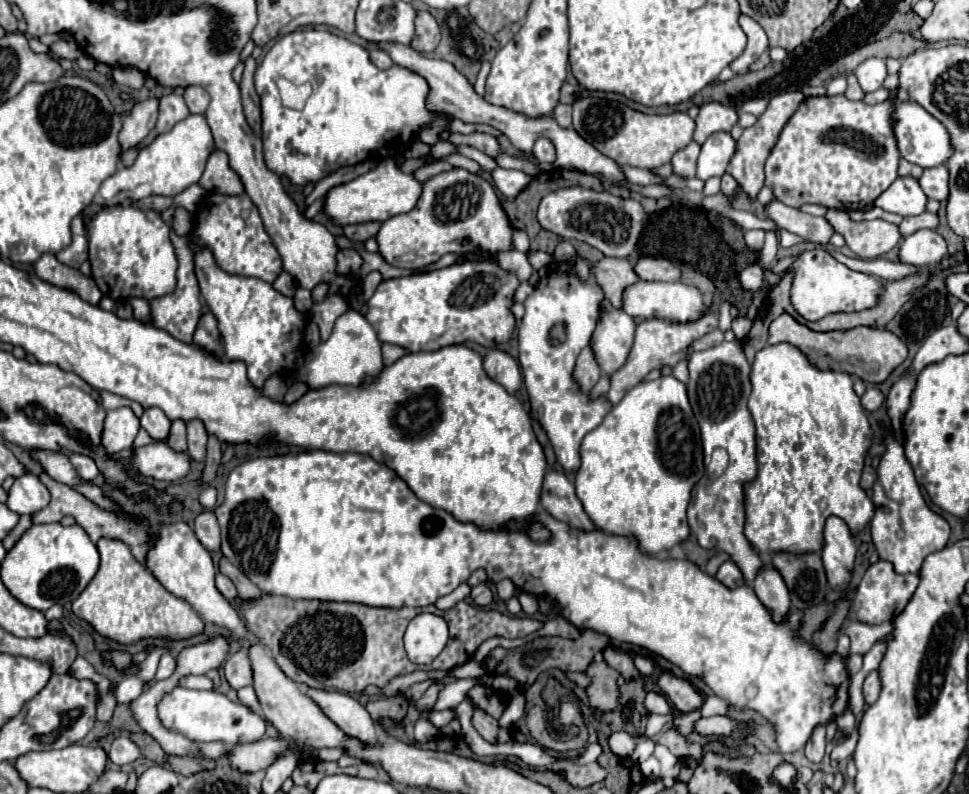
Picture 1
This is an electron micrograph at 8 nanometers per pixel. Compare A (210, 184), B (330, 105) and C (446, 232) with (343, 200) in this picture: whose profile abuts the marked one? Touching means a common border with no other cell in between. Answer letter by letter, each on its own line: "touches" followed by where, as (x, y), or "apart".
A: apart
B: touches (388, 156)
C: touches (409, 210)

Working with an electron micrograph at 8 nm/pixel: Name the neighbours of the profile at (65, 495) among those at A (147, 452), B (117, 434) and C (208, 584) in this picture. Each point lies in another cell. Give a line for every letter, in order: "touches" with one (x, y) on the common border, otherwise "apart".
A: apart
B: apart
C: touches (152, 547)

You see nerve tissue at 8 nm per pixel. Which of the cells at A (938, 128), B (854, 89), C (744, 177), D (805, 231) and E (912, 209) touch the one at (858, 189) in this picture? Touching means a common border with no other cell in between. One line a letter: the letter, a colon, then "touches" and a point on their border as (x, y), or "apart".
A: touches (894, 133)
B: touches (852, 99)
C: touches (777, 139)
D: touches (787, 205)
E: touches (885, 190)

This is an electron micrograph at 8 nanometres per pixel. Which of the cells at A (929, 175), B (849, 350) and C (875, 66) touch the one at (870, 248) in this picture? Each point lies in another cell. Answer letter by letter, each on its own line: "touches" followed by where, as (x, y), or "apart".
A: apart
B: apart
C: apart

